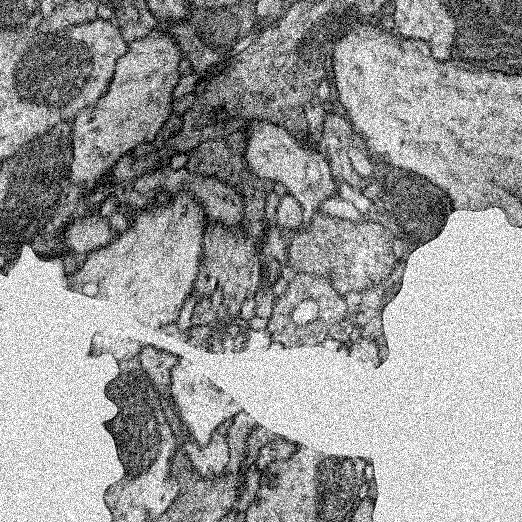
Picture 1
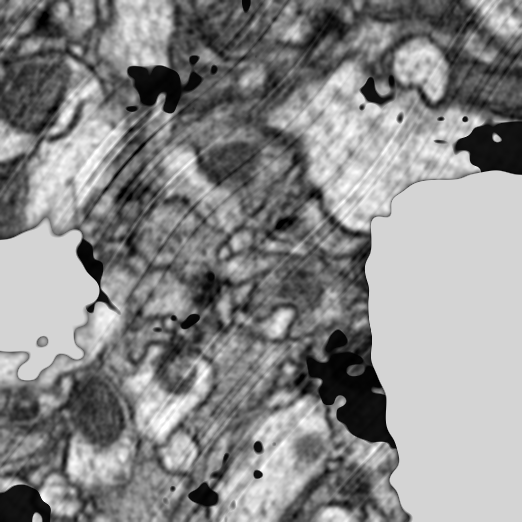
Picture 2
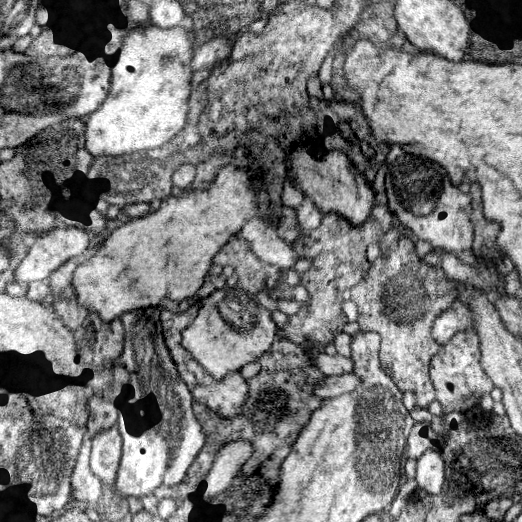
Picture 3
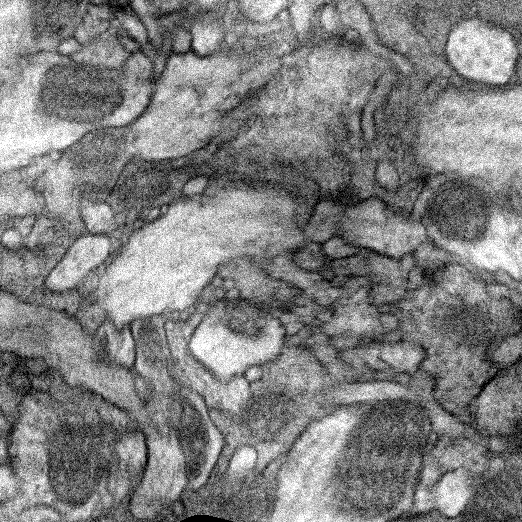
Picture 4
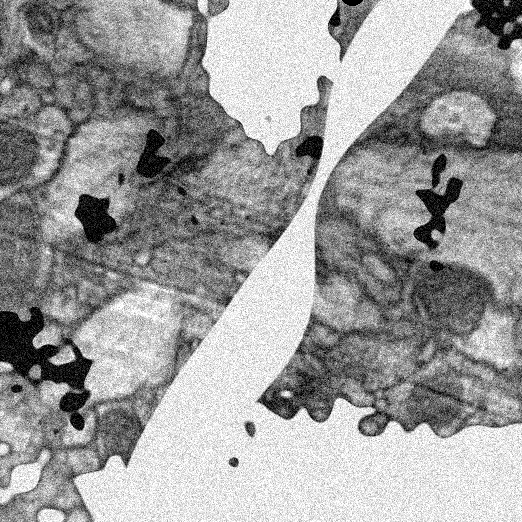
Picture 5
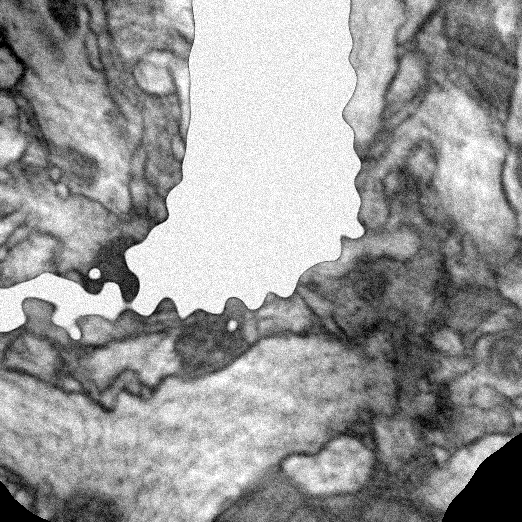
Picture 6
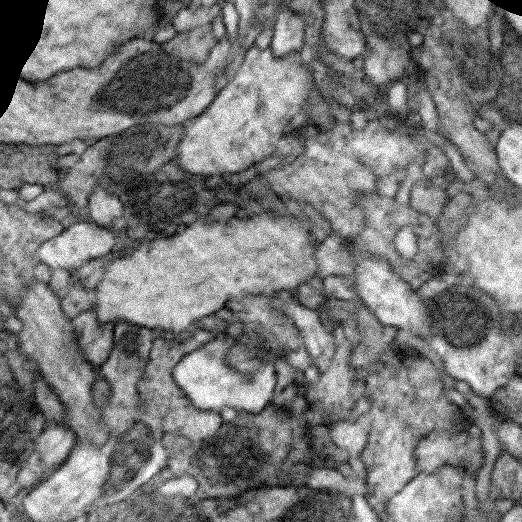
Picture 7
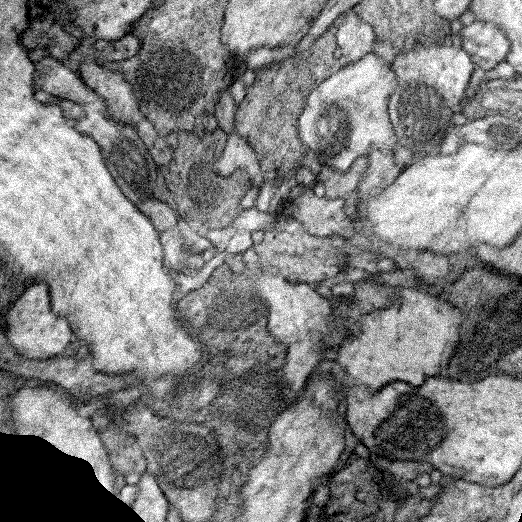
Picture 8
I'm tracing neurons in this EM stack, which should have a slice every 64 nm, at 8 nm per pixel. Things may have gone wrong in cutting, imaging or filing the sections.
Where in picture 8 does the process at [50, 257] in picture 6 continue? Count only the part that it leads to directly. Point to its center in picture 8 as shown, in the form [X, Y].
[106, 8]

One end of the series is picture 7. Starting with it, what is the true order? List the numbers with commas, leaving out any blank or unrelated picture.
7, 4, 3, 5, 1, 6, 2, 8

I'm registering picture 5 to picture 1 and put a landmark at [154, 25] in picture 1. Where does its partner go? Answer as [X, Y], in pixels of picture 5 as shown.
[114, 107]

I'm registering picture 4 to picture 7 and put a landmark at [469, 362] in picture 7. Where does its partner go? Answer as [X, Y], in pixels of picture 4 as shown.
[492, 247]

